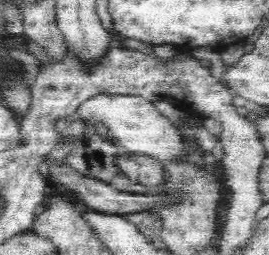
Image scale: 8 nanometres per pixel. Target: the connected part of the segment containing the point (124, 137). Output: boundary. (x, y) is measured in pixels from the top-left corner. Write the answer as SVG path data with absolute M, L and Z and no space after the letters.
M102 93L87 99L81 103L76 110L75 116L80 121L98 121L102 123L120 148L126 147L128 154L144 154L152 156L159 162L164 163L166 160L181 158L184 154L192 160L198 162L200 166L207 167L212 164L216 167L217 162L213 159L210 152L199 155L194 151L192 155L185 153L185 145L183 145L183 137L174 124L155 108L155 105L148 103L145 99L138 95L102 95Z

